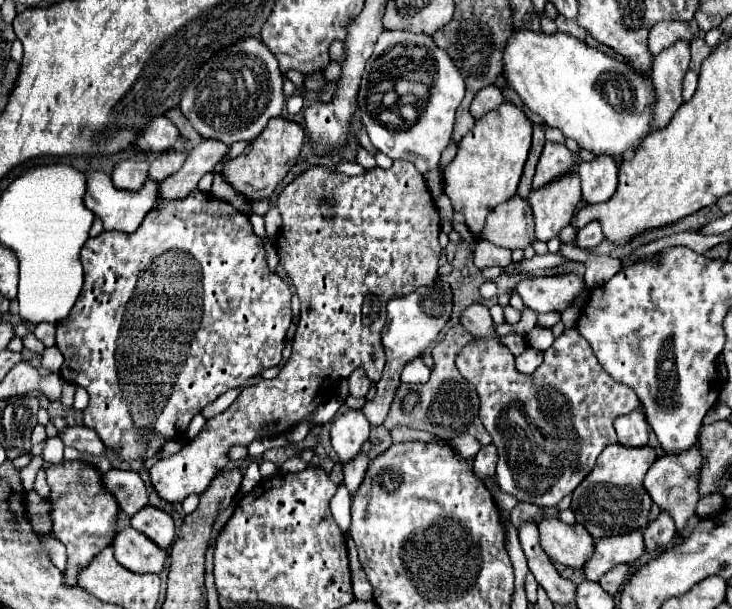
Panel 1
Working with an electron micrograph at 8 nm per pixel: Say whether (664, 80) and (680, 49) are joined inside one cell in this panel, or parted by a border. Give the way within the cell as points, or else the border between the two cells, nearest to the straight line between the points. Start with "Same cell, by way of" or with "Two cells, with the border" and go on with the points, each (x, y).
Same cell, by way of (666, 64)

